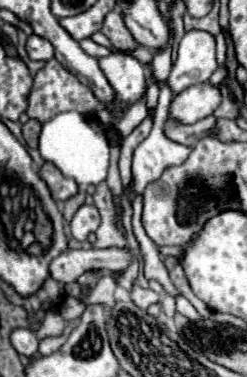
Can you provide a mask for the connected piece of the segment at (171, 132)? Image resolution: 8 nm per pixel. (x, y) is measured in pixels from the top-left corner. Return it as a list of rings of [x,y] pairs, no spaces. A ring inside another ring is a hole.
[[[208,116],[204,120],[198,120],[198,122],[190,124],[190,126],[182,126],[180,122],[174,122],[172,118],[168,118],[166,124],[164,124],[164,134],[166,134],[166,138],[170,138],[170,140],[174,140],[178,144],[194,146],[198,138],[202,138],[202,136],[206,136],[210,132],[214,122],[216,122],[216,118]]]

